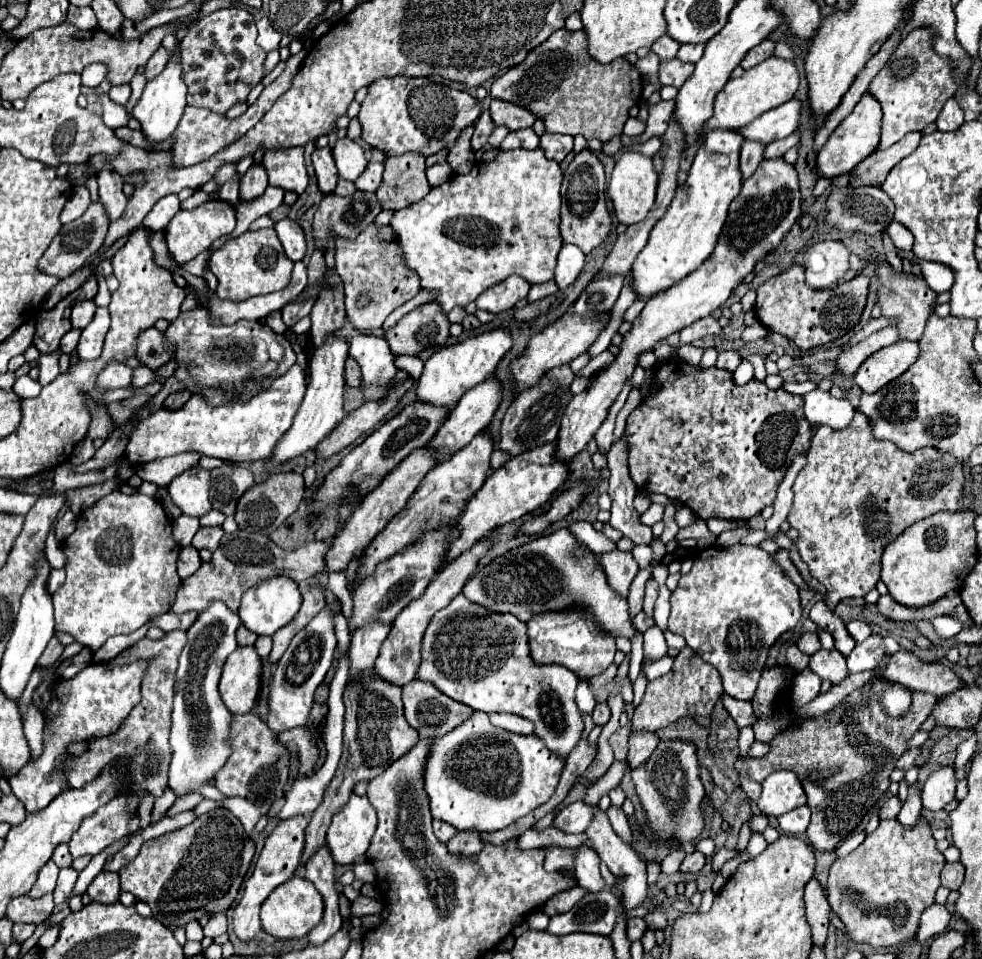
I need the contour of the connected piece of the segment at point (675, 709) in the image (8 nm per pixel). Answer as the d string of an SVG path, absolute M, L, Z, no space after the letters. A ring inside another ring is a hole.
M688 647L678 653L678 657L674 659L674 667L668 675L654 679L646 685L644 703L640 703L640 707L634 711L630 733L658 731L676 723L682 717L708 717L724 691L718 671L710 663L702 661L696 653L690 657ZM668 675L670 675L670 681L666 681Z

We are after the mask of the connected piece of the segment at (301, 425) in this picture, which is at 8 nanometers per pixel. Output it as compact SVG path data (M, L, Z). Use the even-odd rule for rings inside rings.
M328 337L326 343L316 349L312 353L310 359L310 385L306 391L306 397L298 409L298 413L294 415L294 423L292 427L286 431L286 435L282 435L282 441L278 441L278 445L274 447L274 453L270 455L268 461L268 469L276 469L282 463L304 455L306 451L312 451L318 447L320 441L324 441L334 429L336 425L346 417L344 409L342 409L342 395L344 395L344 361L348 357L348 343L342 337Z

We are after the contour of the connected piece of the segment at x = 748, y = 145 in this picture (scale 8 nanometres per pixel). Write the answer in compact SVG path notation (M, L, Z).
M744 141L742 153L740 153L740 171L742 171L744 179L750 177L756 171L756 167L760 165L762 151L764 151L762 143L758 143L758 141Z

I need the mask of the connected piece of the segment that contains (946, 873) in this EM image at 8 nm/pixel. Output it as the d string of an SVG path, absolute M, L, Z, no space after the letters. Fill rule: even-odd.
M946 863L942 869L942 885L948 889L958 889L964 881L964 867L960 863Z

